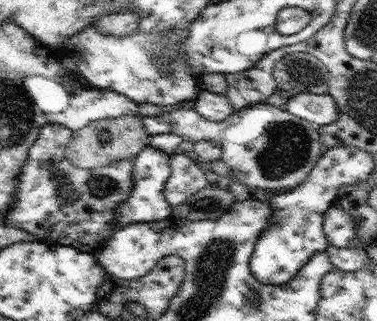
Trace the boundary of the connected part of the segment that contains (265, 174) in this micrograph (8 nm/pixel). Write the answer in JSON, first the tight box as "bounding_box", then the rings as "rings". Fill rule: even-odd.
{"bounding_box":[143,102,325,192],"rings":[[[266,102],[244,106],[241,110],[235,110],[232,115],[220,122],[204,119],[195,109],[178,108],[154,117],[143,116],[143,124],[151,137],[162,133],[174,133],[193,144],[203,139],[217,141],[222,150],[221,159],[230,166],[235,179],[244,185],[257,187],[258,189],[281,192],[283,188],[300,185],[308,177],[325,150],[315,124]]]}

